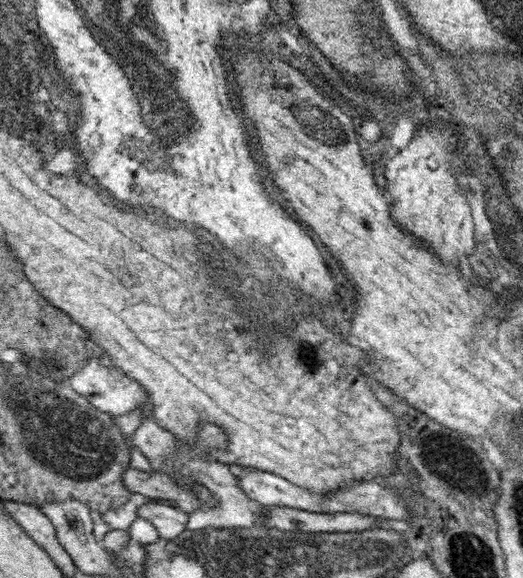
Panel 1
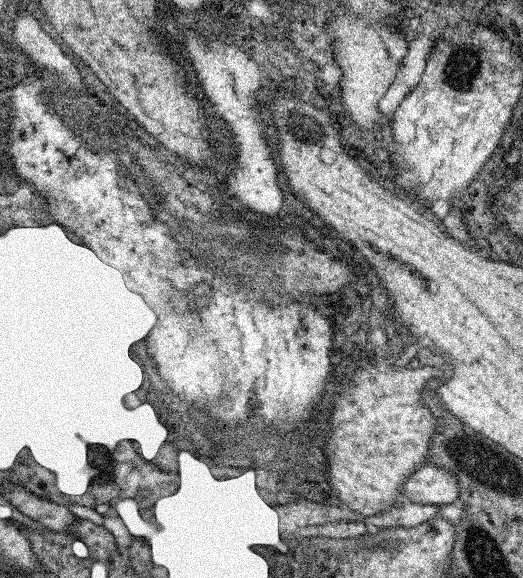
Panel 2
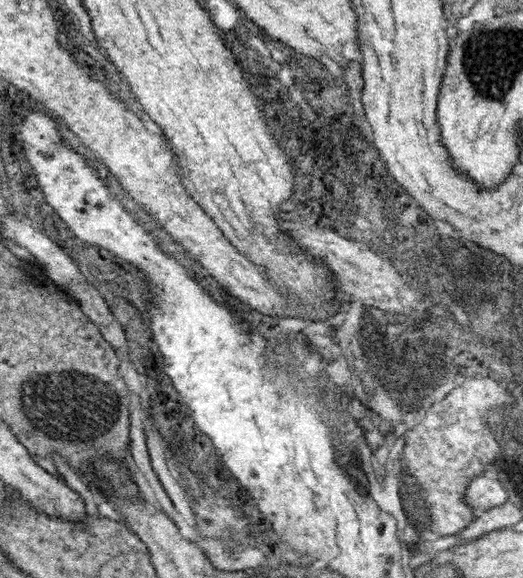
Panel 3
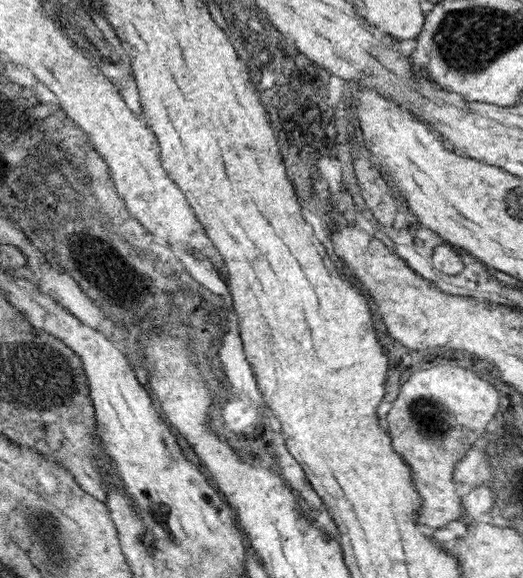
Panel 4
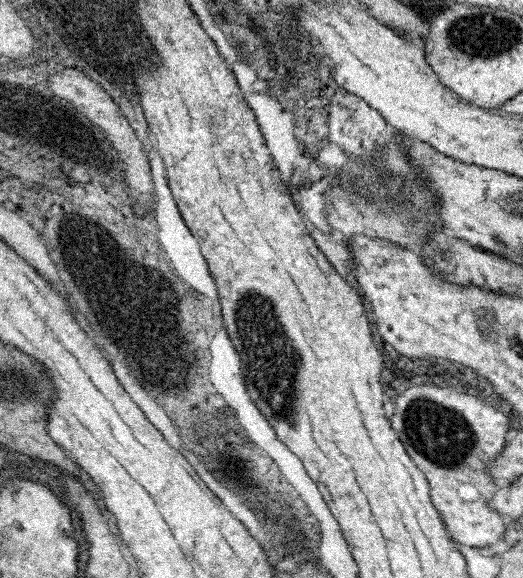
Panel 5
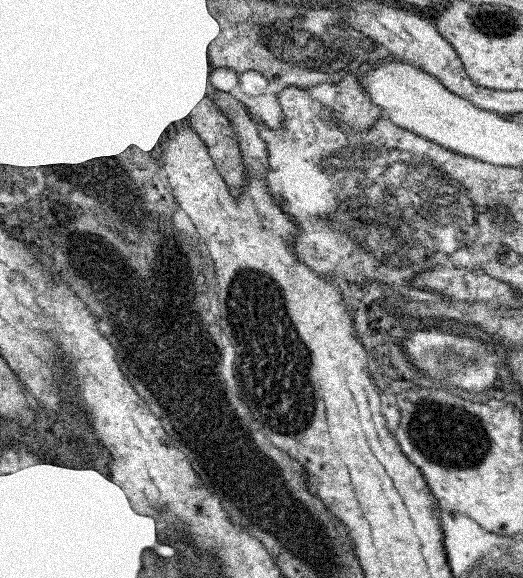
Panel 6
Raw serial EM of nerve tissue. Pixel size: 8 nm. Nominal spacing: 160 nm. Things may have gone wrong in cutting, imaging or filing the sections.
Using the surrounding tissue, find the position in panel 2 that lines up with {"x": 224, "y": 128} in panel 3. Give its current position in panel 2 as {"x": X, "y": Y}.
{"x": 191, "y": 112}

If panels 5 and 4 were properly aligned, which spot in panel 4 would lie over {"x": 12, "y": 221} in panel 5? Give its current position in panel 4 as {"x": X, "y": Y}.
{"x": 9, "y": 236}

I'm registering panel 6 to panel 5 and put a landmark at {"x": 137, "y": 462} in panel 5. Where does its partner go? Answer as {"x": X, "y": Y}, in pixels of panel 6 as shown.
{"x": 141, "y": 461}

